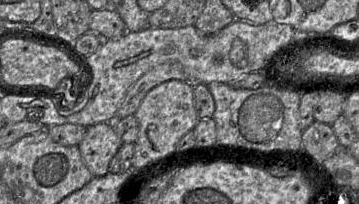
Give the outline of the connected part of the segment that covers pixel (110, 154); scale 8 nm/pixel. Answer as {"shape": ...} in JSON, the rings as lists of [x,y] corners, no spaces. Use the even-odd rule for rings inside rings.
{"shape":[[[101,122],[87,127],[78,148],[92,175],[103,176],[109,172],[109,164],[121,145],[113,122]]]}

